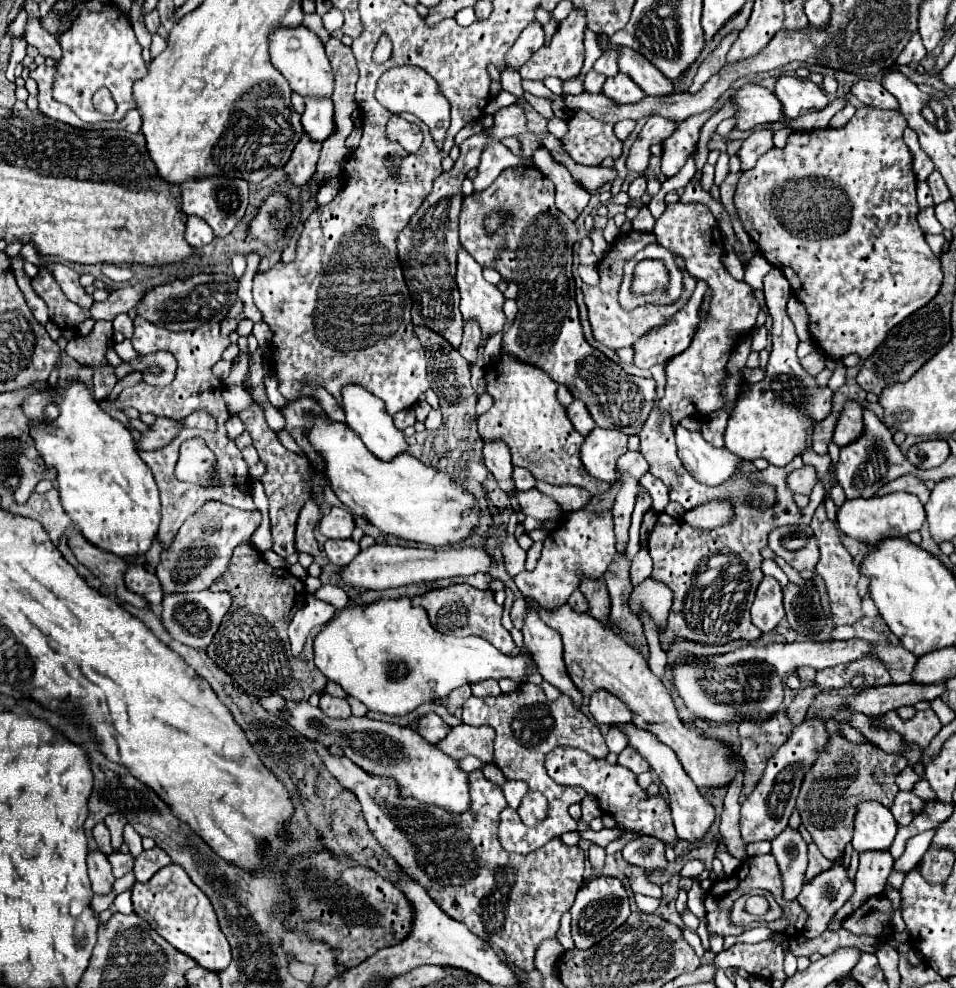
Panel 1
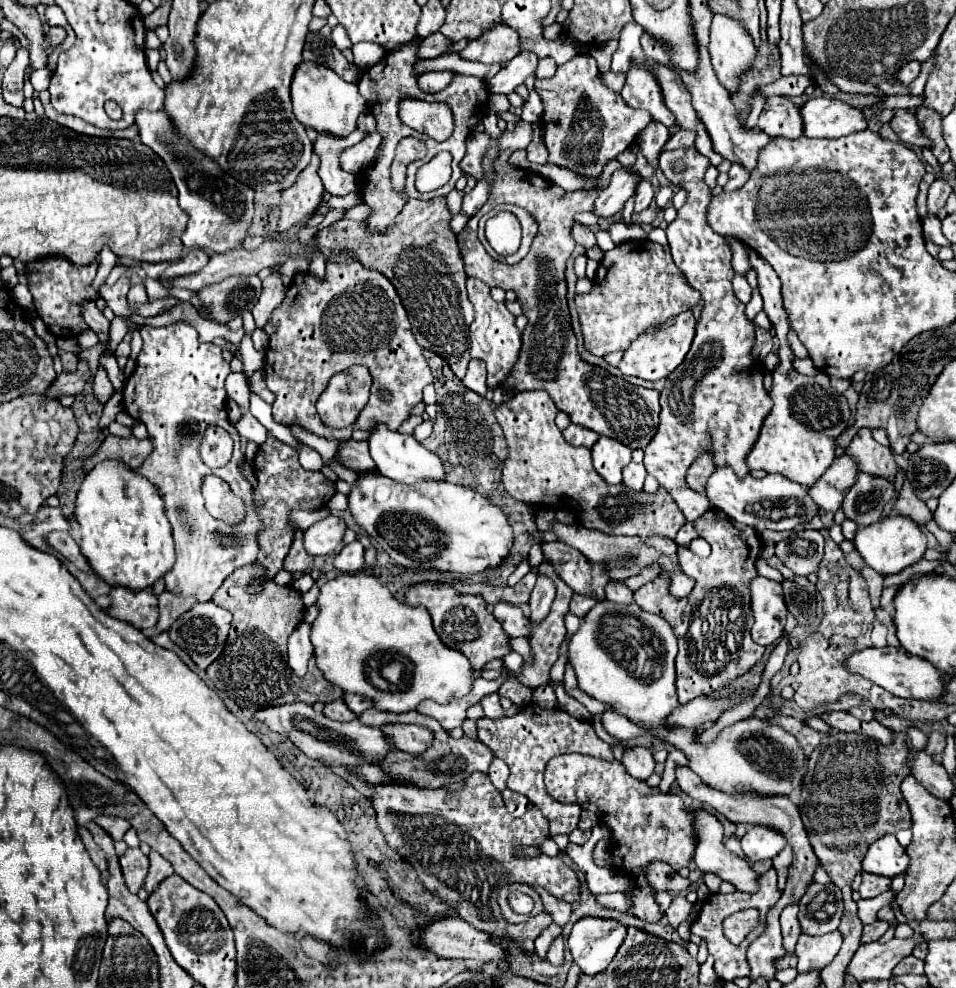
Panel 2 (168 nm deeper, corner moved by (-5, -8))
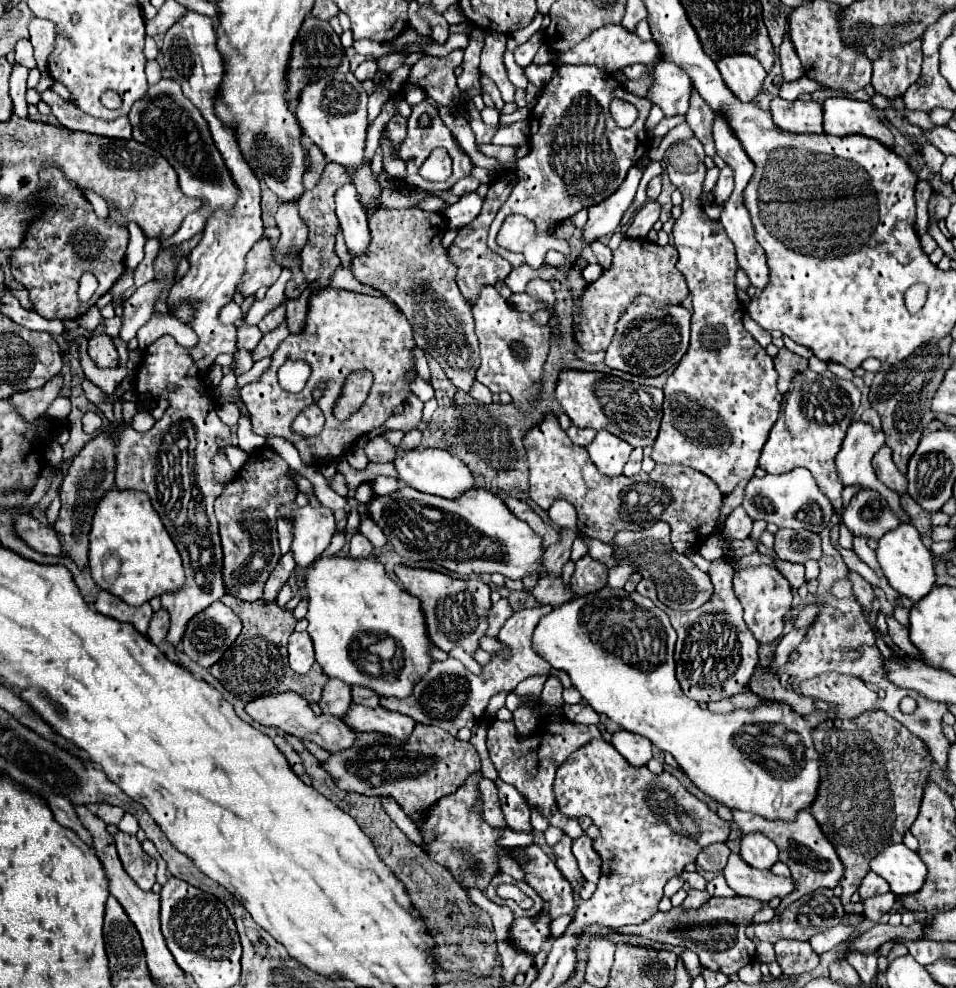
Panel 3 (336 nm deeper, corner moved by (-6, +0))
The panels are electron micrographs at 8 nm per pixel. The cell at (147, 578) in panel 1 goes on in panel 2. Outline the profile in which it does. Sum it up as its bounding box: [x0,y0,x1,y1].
[106,587,158,631]

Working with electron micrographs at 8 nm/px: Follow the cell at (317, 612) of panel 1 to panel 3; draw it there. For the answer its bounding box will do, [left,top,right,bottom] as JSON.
[289,631,315,673]

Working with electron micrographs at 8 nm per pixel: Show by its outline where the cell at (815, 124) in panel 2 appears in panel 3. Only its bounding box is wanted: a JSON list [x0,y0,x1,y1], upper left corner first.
[823,97,893,147]

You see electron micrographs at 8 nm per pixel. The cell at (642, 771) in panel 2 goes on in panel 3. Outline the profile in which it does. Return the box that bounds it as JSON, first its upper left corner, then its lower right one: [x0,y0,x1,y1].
[611,731,653,767]

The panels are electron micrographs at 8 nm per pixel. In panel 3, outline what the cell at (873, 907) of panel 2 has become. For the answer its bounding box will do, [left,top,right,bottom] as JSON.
[809,923,857,955]

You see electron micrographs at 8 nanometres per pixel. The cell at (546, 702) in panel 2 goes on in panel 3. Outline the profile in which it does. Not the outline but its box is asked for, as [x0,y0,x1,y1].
[541,675,563,707]

